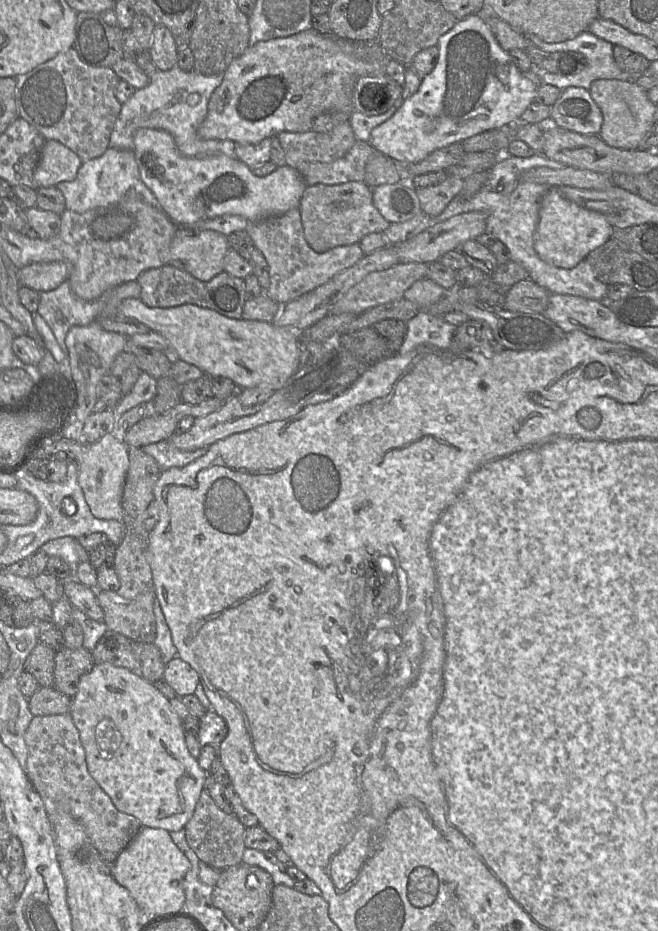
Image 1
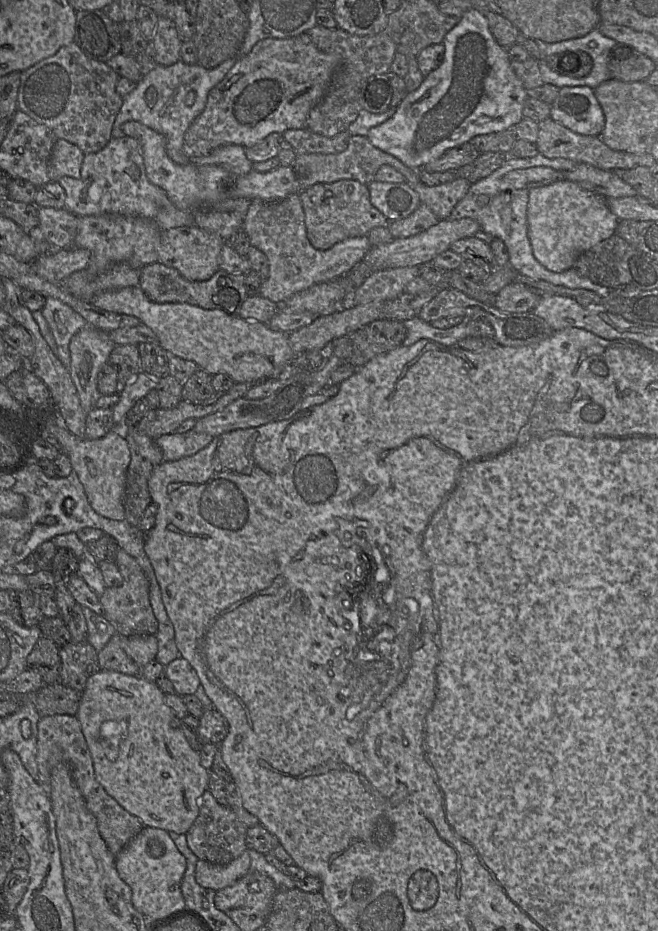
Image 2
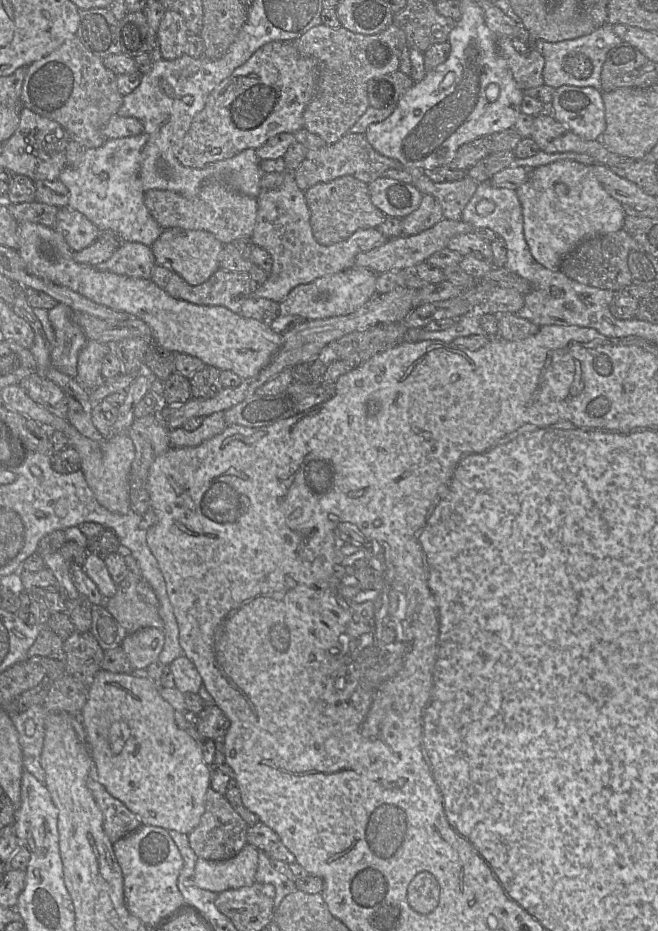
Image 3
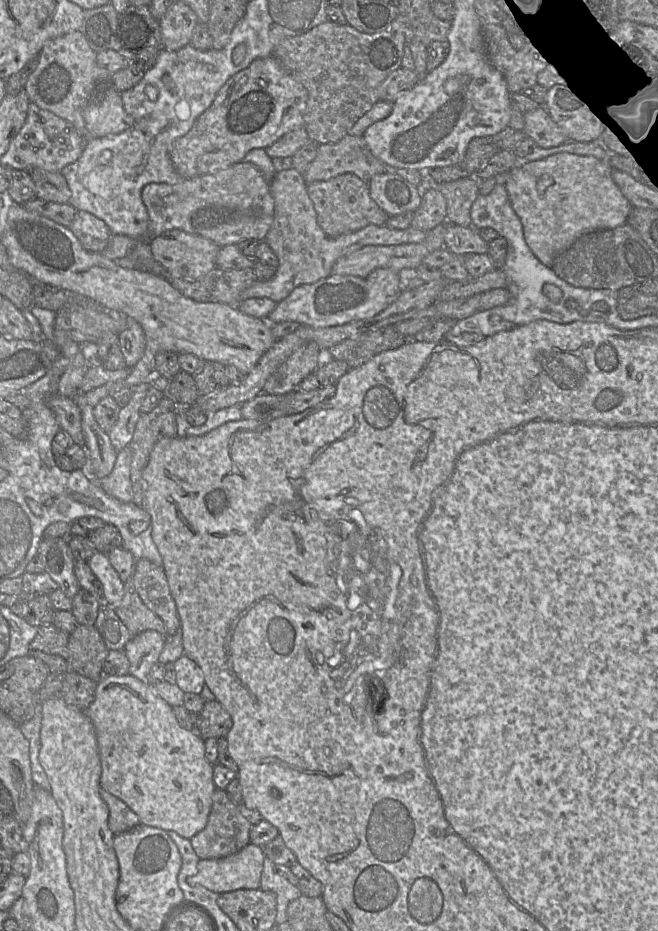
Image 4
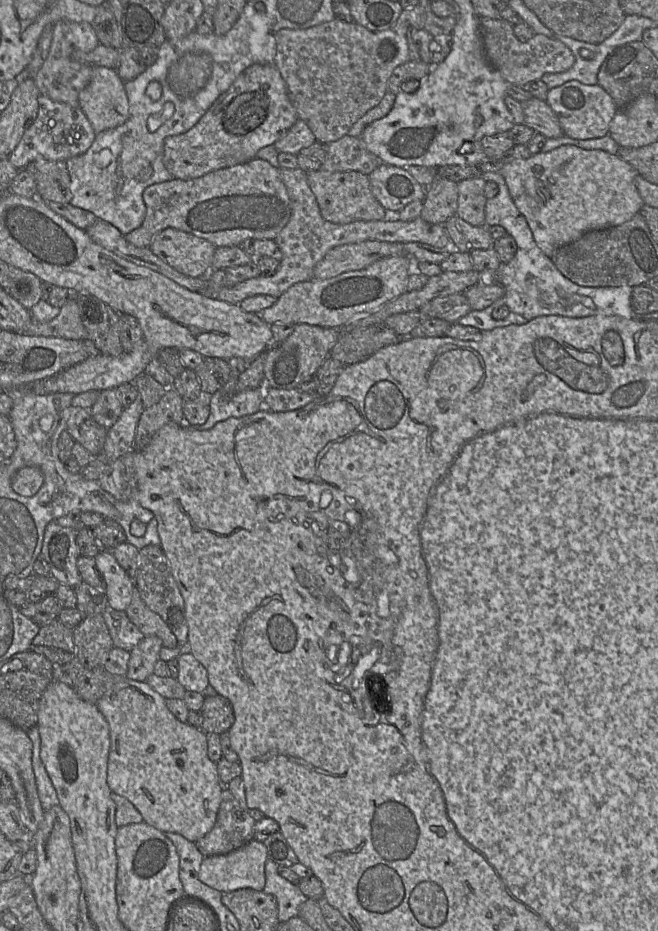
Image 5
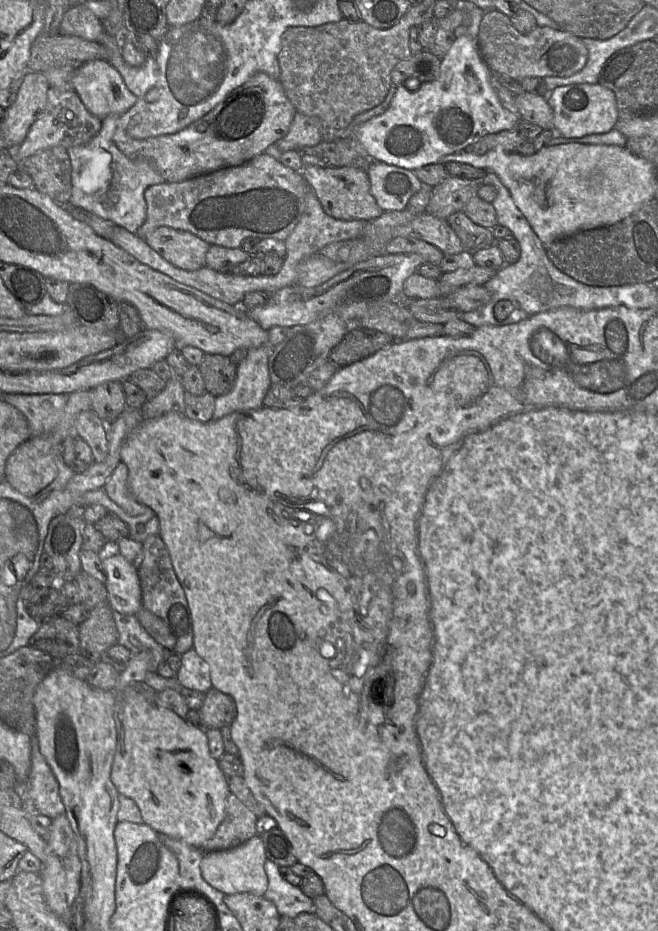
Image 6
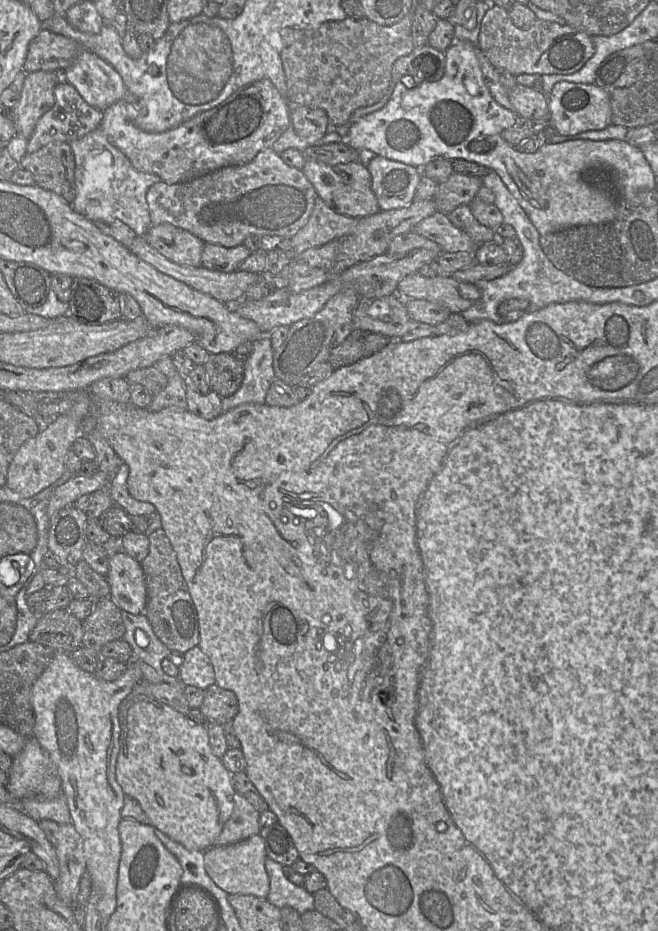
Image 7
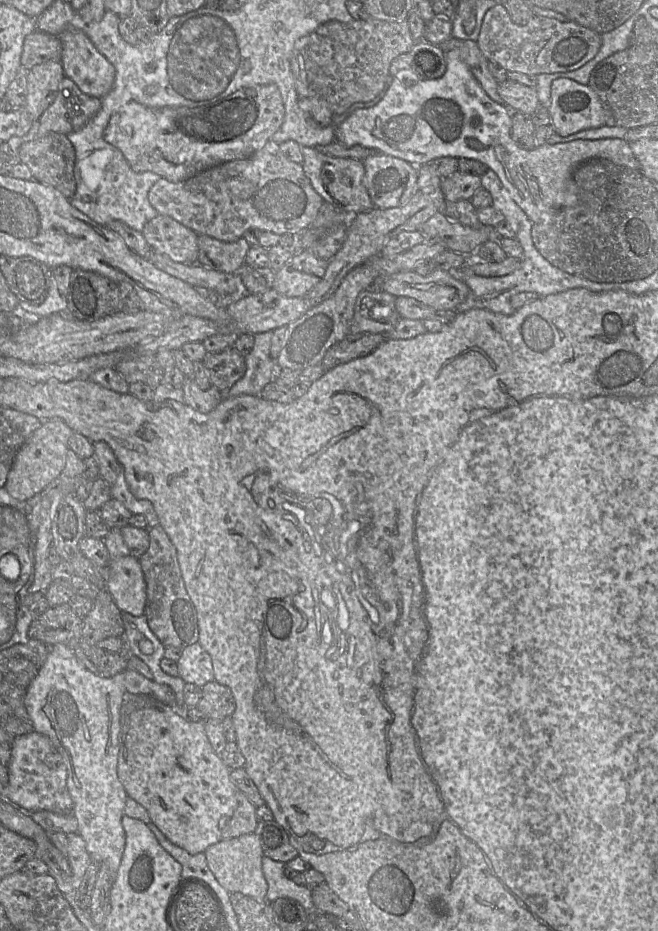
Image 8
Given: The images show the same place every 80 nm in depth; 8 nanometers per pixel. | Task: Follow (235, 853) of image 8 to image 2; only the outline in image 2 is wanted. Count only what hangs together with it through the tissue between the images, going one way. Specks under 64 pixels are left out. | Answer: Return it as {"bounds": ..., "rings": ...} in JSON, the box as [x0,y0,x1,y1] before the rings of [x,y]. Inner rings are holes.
{"bounds":[195,848,251,891],"rings":[[[247,848],[238,858],[224,865],[198,859],[195,879],[201,887],[218,891],[234,884],[245,876],[250,868],[251,858]]]}

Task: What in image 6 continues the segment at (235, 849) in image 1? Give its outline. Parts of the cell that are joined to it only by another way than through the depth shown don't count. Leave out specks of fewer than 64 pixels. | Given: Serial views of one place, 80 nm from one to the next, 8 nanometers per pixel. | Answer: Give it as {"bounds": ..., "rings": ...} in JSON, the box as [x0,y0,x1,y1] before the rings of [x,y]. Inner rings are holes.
{"bounds":[200,794,258,853],"rings":[[[234,794],[226,799],[225,816],[211,839],[200,848],[203,853],[234,848],[257,835],[258,817]]]}

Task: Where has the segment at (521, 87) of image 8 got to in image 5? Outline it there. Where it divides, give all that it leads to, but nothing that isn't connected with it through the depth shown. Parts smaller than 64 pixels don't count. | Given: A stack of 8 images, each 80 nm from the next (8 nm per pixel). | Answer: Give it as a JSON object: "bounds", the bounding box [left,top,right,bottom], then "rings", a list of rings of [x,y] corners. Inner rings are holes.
{"bounds":[521,97,564,139],"rings":[[[532,97],[521,104],[525,125],[544,135],[547,139],[559,138],[564,135],[556,114],[546,101]]]}

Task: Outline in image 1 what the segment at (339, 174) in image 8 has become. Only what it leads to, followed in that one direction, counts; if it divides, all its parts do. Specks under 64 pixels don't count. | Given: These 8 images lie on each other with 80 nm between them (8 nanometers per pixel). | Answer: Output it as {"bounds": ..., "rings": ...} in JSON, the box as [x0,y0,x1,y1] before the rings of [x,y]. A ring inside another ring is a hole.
{"bounds":[299,181,390,253],"rings":[[[364,181],[307,186],[301,197],[299,209],[304,237],[308,245],[317,253],[324,253],[338,246],[359,243],[367,234],[382,233],[390,225],[374,206],[372,188]]]}

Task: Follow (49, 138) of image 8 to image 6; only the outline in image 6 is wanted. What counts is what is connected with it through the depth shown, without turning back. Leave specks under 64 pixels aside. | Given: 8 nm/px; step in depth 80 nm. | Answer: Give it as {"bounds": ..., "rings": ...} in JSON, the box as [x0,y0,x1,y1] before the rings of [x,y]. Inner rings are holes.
{"bounds":[18,146,72,203],"rings":[[[56,146],[41,150],[18,162],[18,169],[29,174],[34,188],[57,203],[70,203],[72,167],[68,148]]]}

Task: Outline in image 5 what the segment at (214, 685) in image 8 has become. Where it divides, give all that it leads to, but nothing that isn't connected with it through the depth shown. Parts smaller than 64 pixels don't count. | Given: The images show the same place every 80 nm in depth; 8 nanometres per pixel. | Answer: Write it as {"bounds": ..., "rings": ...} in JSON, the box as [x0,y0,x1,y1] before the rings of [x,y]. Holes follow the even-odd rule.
{"bounds":[201,694,234,735],"rings":[[[220,694],[205,697],[201,715],[201,729],[205,733],[217,733],[220,735],[227,732],[234,723],[232,704]]]}

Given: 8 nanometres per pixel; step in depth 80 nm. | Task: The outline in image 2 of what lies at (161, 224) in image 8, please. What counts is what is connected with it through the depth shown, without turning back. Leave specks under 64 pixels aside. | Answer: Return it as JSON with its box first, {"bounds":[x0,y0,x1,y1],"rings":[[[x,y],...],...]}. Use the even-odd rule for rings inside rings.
{"bounds":[158,226,225,281],"rings":[[[182,226],[162,231],[158,262],[172,267],[190,281],[209,280],[220,267],[220,253],[225,243],[219,236],[196,226]]]}

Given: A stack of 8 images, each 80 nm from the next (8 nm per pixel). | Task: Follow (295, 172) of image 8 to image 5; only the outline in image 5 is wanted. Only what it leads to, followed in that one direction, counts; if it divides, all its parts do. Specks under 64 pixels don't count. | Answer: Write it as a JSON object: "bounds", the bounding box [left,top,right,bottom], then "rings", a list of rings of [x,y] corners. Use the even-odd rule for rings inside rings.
{"bounds":[124,157,292,247],"rings":[[[254,157],[248,162],[222,168],[201,177],[188,180],[171,179],[146,187],[142,193],[146,206],[143,223],[124,235],[127,242],[136,247],[149,247],[153,238],[166,228],[174,228],[193,234],[211,242],[216,247],[238,246],[246,239],[274,240],[288,223],[292,214],[292,203],[280,175],[280,168],[266,160]]]}

